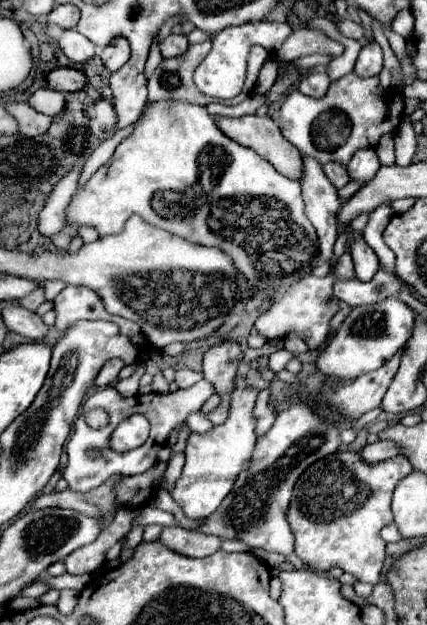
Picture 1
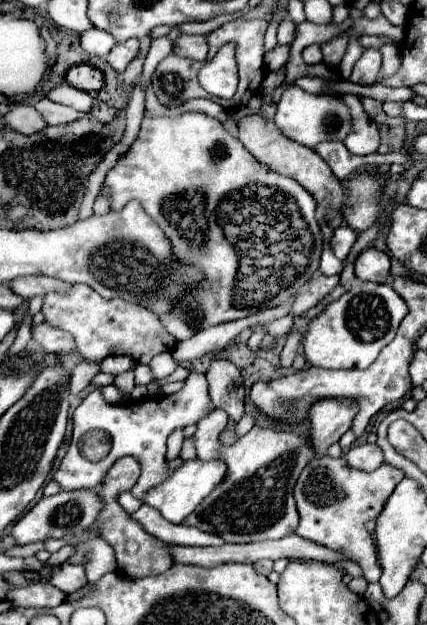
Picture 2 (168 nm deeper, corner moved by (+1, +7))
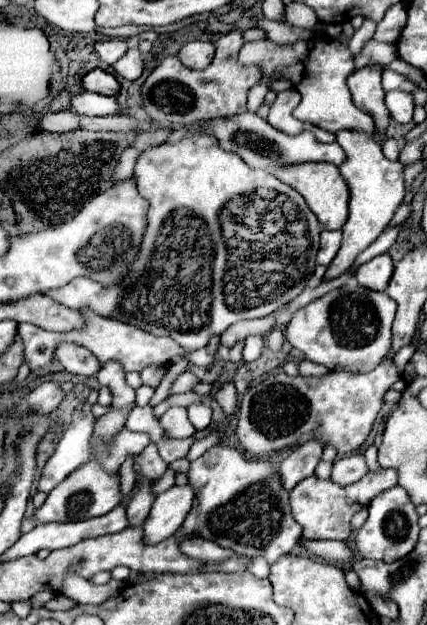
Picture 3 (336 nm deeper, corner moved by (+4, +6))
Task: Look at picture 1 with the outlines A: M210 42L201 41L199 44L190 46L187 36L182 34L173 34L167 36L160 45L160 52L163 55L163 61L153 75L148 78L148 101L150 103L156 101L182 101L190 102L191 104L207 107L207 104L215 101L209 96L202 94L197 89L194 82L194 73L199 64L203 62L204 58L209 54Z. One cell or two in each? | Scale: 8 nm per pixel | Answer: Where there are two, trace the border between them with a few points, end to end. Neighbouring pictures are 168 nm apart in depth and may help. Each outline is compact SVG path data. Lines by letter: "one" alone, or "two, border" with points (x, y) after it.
A: two, border (190, 46), (180, 55), (163, 59)

